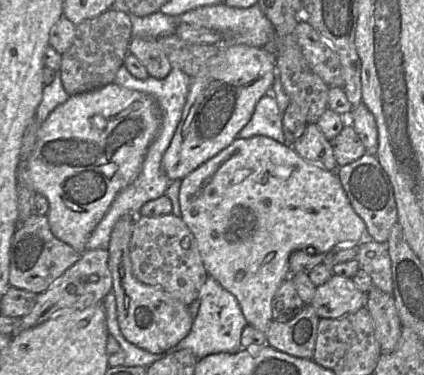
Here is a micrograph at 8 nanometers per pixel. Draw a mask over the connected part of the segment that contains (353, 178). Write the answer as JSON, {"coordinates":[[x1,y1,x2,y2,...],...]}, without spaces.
{"coordinates":[[365,154,350,164,338,167,336,173,352,208,366,225,367,239,387,242,392,227,398,222,398,215,393,187,377,157]]}

